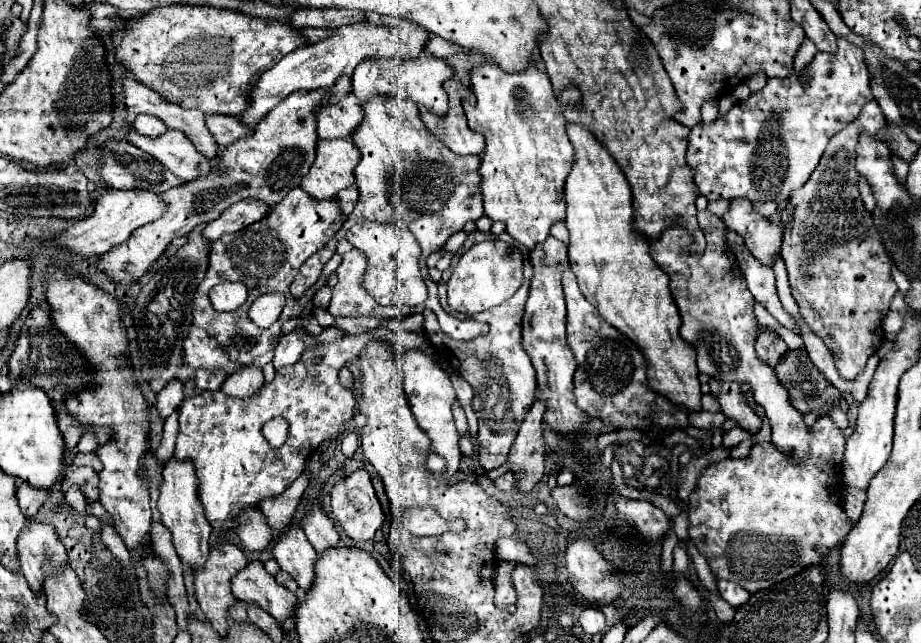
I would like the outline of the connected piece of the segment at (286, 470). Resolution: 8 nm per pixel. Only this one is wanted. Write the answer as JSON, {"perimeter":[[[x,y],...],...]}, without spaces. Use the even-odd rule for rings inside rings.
{"perimeter":[[[378,328],[372,334],[364,336],[338,336],[332,342],[320,342],[314,346],[308,346],[302,354],[302,358],[284,368],[278,370],[274,380],[270,384],[264,384],[256,394],[250,398],[232,398],[218,392],[200,392],[198,396],[192,396],[182,402],[180,406],[180,434],[176,440],[176,458],[190,458],[196,466],[196,474],[200,480],[200,500],[206,510],[206,518],[214,526],[216,532],[230,530],[234,524],[234,516],[240,512],[244,506],[258,506],[262,498],[266,496],[276,496],[282,494],[302,472],[306,466],[306,460],[310,452],[314,452],[324,440],[328,438],[338,438],[344,430],[344,424],[352,420],[354,410],[356,410],[356,400],[350,388],[344,388],[338,380],[338,370],[352,358],[358,356],[358,352],[368,344],[368,340],[378,334],[378,338],[388,340],[398,354],[404,354],[406,350],[424,350],[426,348],[426,338],[422,334],[412,334],[412,332],[392,332],[388,328]],[[272,418],[284,418],[290,428],[288,428],[288,438],[286,442],[274,450],[270,448],[268,440],[262,434],[262,426],[272,420]]]}

